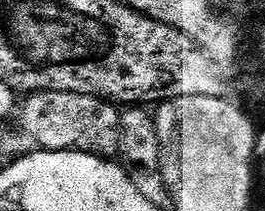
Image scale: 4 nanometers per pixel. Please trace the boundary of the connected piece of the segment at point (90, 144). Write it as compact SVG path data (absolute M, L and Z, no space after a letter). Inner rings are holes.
M36 90L22 99L23 123L21 129L40 150L76 150L95 154L98 158L110 159L119 152L118 105L103 98L85 96L77 92L57 92L56 90Z

